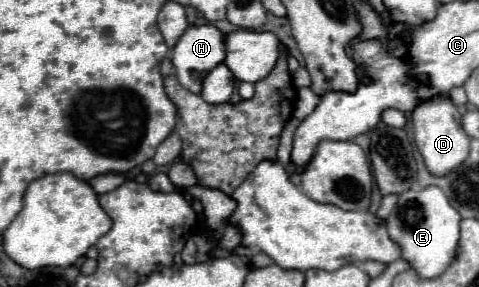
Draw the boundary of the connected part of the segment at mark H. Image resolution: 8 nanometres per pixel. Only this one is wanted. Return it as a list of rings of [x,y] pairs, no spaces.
[[[211,23],[189,27],[173,47],[175,75],[191,93],[201,93],[203,79],[219,63],[223,63],[223,33]]]

